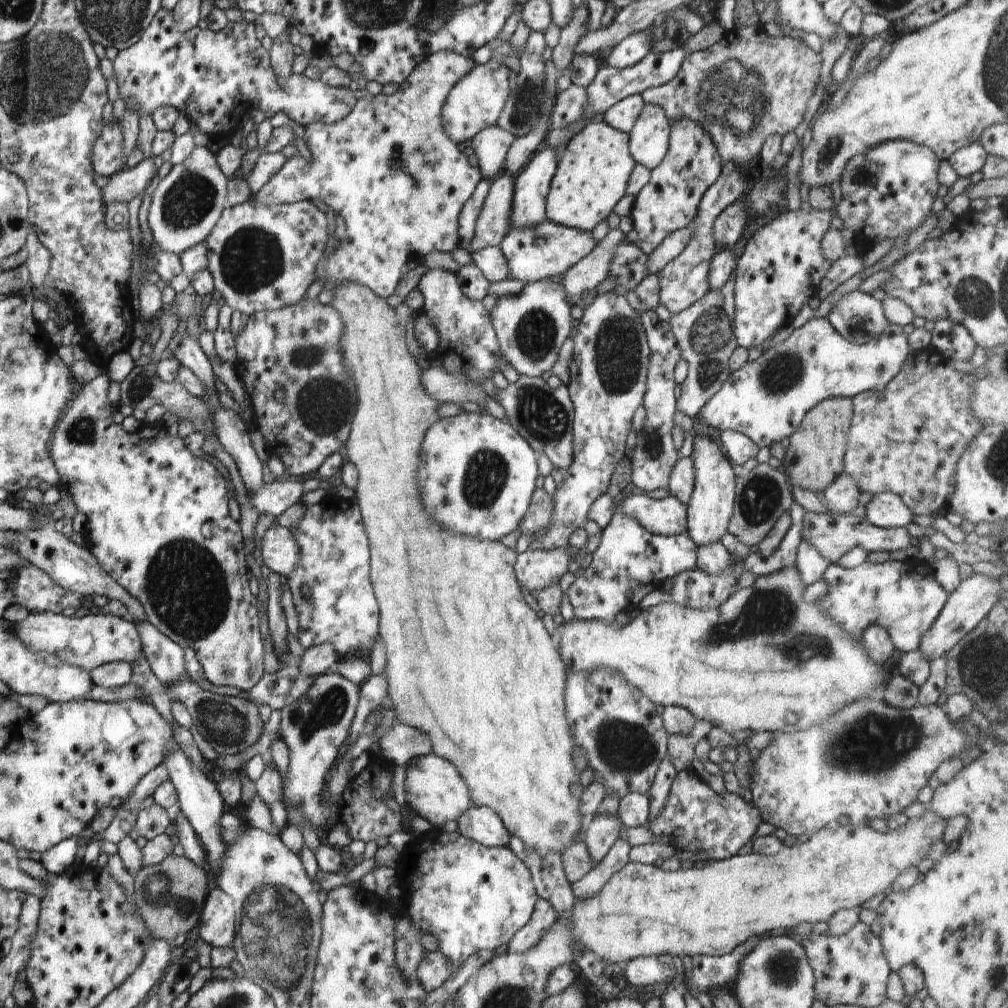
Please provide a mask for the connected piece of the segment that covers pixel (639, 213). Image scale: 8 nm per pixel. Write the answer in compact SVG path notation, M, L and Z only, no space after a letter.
M690 118L672 124L669 148L664 160L650 172L650 180L636 196L629 214L638 233L636 245L647 254L676 230L684 229L696 217L702 196L720 178L722 160L708 132Z

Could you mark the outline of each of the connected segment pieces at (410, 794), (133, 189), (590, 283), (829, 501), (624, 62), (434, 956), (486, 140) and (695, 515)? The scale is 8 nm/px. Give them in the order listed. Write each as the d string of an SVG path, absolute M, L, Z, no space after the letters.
M433 753L418 757L408 768L404 793L406 803L435 828L442 828L447 821L458 820L473 805L470 790L458 768L452 762Z
M150 156L134 168L126 167L114 174L103 188L105 207L112 202L130 203L142 190L151 189L153 186L148 186L148 184L155 184L156 179L152 178L154 177L154 168L159 166L159 162L159 158Z
M610 229L590 254L574 263L564 274L561 284L564 286L566 300L570 302L570 306L575 306L582 299L584 292L592 293L609 276L616 248L620 248L620 244L626 240L626 234L622 230Z
M842 473L824 490L824 505L828 509L828 513L833 512L837 515L852 513L859 505L860 494L856 482L852 482L850 476Z
M642 30L626 36L610 52L608 66L618 70L637 65L649 54L650 40L652 38L650 38L648 30Z
M440 951L425 952L415 973L416 980L425 992L437 990L450 978L454 968Z
M488 126L474 136L471 147L478 158L478 170L482 180L493 181L504 171L504 162L511 144L515 140L512 134L500 126Z
M699 435L694 439L694 450L692 452L694 460L694 492L687 504L687 534L697 547L706 546L721 542L722 536L728 532L730 518L734 514L734 504L736 502L736 474L733 465L727 457L720 451L717 444L708 438Z

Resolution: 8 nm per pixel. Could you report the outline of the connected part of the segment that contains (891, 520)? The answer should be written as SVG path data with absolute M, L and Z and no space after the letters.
M889 491L873 496L866 506L867 522L882 529L906 528L914 522L915 517L914 512L900 500L900 496Z

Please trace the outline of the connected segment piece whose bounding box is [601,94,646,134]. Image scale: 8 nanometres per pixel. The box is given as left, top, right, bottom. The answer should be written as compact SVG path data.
M634 94L620 100L618 104L614 104L612 108L606 110L601 120L612 128L629 134L637 122L638 116L642 114L644 106L646 106L646 102L643 96Z

